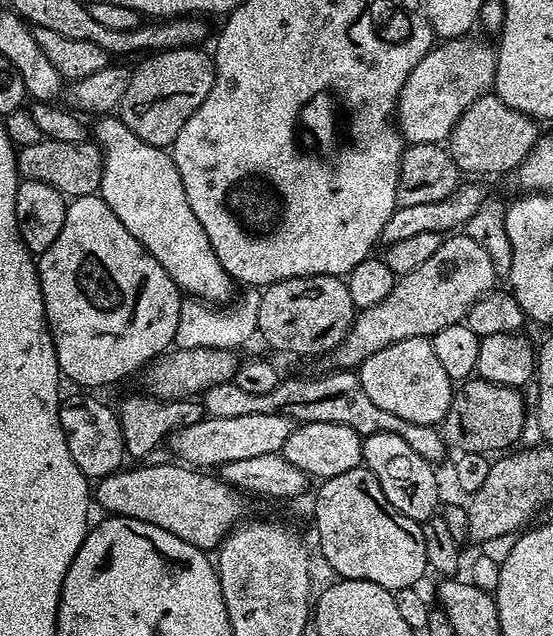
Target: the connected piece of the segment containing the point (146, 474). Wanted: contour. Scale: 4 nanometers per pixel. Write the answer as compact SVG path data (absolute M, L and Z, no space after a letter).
M183 463L161 466L140 464L137 469L126 469L98 478L94 486L94 504L98 508L100 505L104 514L153 523L153 527L161 527L177 535L177 539L185 539L185 543L204 551L218 550L228 533L240 524L244 494L220 481L218 476L211 474L210 477L207 474L210 472Z

